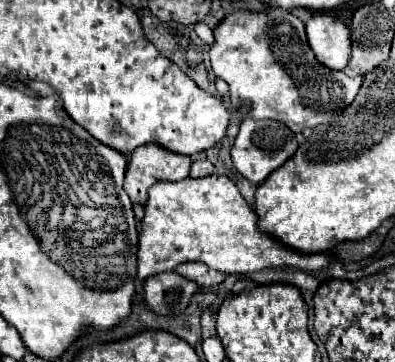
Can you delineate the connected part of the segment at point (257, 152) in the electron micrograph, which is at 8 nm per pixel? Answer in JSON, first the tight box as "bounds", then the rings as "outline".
{"bounds":[231,120,297,184],"outline":[[[243,120],[235,144],[231,148],[231,160],[237,172],[241,172],[253,184],[261,184],[273,170],[283,166],[297,150],[295,134],[277,120]]]}

